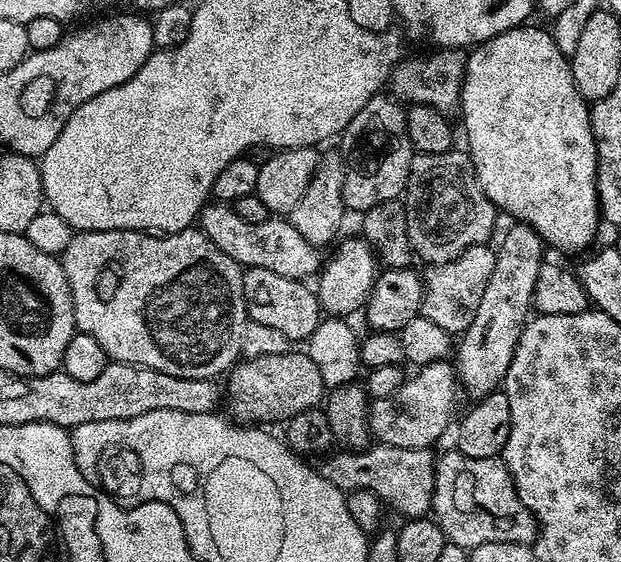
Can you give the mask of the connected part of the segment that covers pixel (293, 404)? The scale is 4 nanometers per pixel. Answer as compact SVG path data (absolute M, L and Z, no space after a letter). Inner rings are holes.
M289 350L282 354L266 354L262 358L253 360L241 359L227 373L228 392L226 388L226 400L228 396L228 408L231 419L244 426L260 426L263 420L280 420L287 422L294 414L302 414L302 410L310 410L317 407L325 399L326 389L322 382L322 374L318 371L318 366L314 366L314 358L310 358L307 351Z

